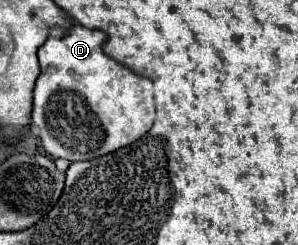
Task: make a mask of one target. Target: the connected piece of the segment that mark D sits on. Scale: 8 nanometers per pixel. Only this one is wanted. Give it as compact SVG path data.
M74 23L66 35L48 37L46 43L38 49L42 73L34 87L32 123L38 127L38 137L42 141L42 147L52 159L68 159L70 163L74 163L74 161L96 159L98 155L108 155L146 135L154 124L156 111L150 111L156 110L154 83L110 59L102 51L104 39L106 35L103 31L86 29Z

